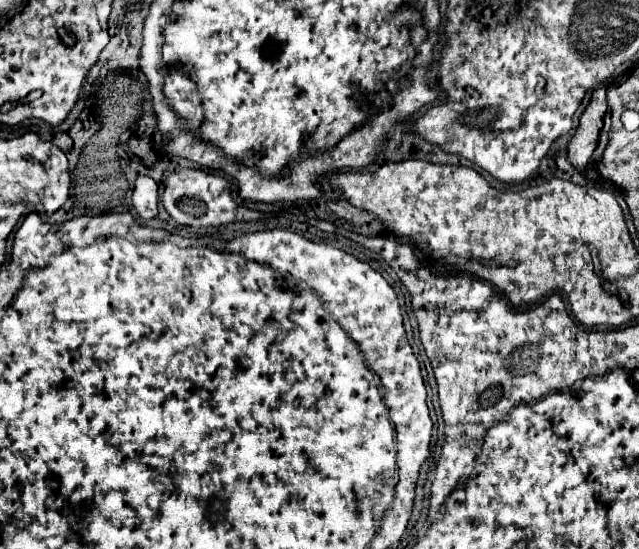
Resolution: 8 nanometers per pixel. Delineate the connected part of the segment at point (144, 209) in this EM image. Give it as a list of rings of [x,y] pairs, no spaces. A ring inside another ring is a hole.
[[[138,177],[136,187],[134,187],[134,195],[132,195],[132,203],[144,221],[156,217],[158,203],[160,203],[158,183],[152,177]]]

